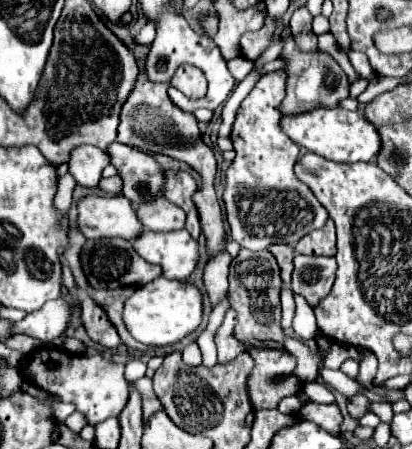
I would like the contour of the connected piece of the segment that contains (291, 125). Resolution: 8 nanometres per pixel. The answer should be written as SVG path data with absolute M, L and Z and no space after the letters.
M340 106L318 108L306 114L292 114L292 116L282 114L280 126L282 132L288 134L292 142L334 162L370 162L376 158L380 150L380 136L376 128L362 114L344 110Z

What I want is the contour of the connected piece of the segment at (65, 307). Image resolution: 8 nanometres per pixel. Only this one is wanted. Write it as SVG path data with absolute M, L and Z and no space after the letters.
M62 298L50 300L40 310L28 314L24 320L14 322L10 332L12 332L12 336L16 336L20 332L20 334L26 334L36 340L52 342L58 336L62 336L62 332L66 330L70 314L72 314L72 306L66 300L62 300Z

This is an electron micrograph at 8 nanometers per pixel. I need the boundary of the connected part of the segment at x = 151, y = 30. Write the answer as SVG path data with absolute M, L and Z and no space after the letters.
M152 20L141 29L140 33L135 37L135 41L139 45L151 44L156 36L156 23Z

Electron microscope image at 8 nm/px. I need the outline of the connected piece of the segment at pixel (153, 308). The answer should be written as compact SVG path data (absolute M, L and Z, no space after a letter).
M164 276L148 282L146 286L138 286L134 290L134 294L124 302L124 310L122 310L122 320L124 320L124 326L128 328L128 332L132 334L134 340L142 342L142 344L148 344L148 346L166 346L166 344L174 344L182 338L186 338L188 334L192 334L200 320L202 320L202 292L188 284L188 282L182 282L182 280L168 280Z

